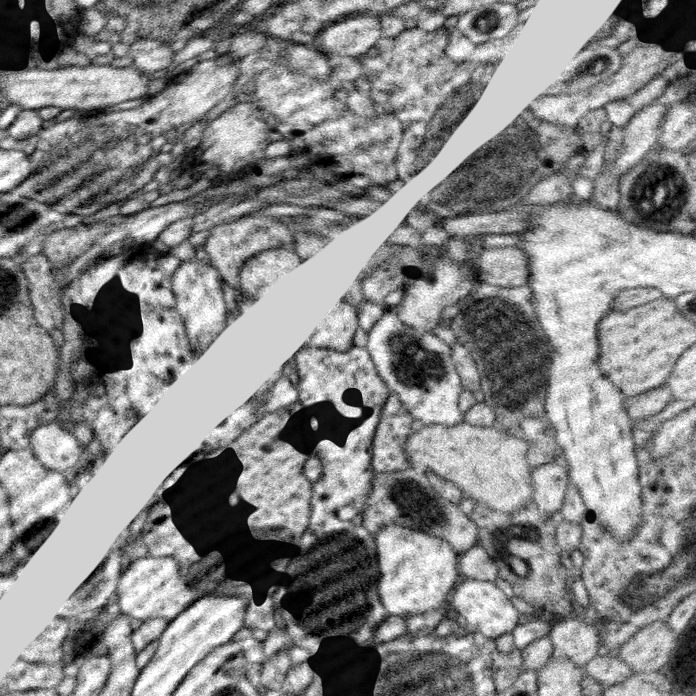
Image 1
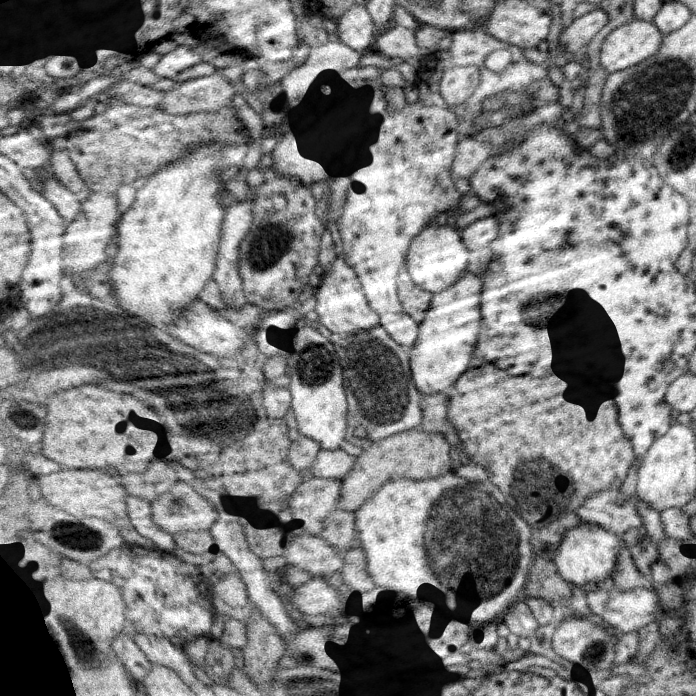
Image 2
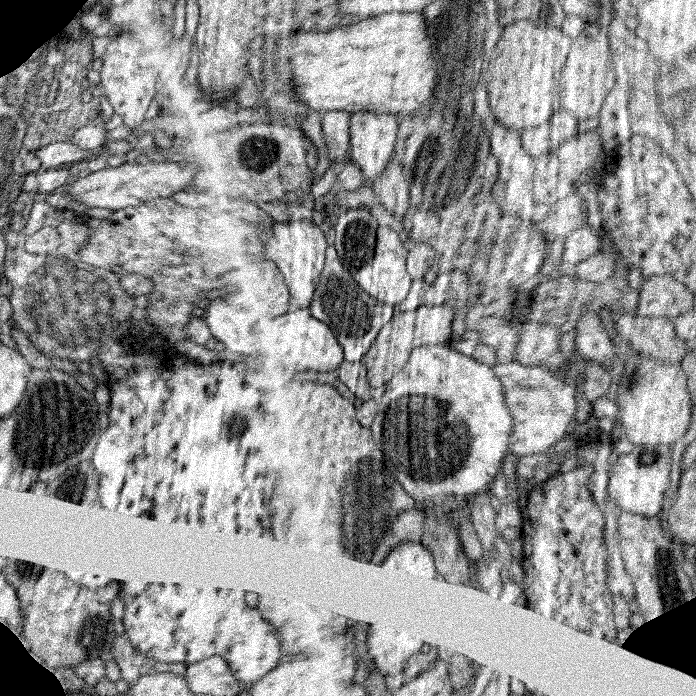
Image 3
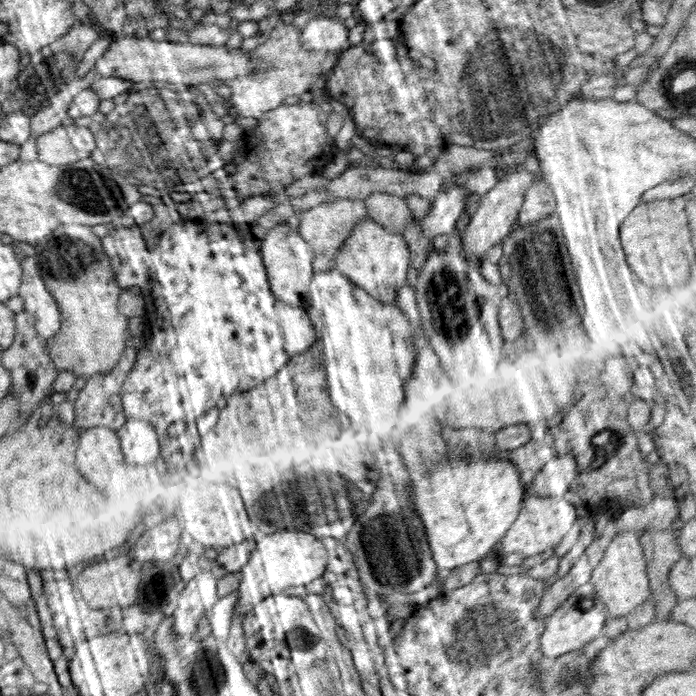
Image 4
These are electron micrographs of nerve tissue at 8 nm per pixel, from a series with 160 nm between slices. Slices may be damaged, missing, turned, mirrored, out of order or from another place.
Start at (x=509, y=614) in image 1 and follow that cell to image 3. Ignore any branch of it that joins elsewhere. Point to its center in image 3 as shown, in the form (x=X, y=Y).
(x=542, y=402)

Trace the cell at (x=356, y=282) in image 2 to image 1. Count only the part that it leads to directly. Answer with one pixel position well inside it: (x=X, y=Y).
(x=330, y=321)

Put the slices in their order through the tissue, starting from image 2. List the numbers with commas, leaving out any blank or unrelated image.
2, 3, 4, 1

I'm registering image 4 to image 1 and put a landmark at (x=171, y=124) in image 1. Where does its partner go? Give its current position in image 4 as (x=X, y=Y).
(x=237, y=109)

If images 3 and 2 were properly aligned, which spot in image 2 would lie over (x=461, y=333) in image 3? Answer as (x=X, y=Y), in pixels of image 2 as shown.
(x=341, y=541)

